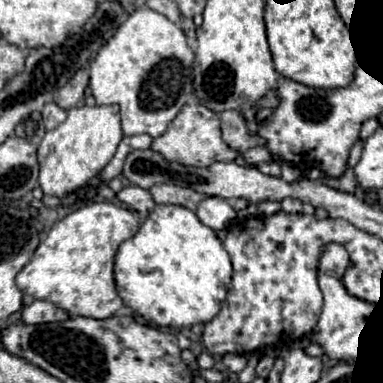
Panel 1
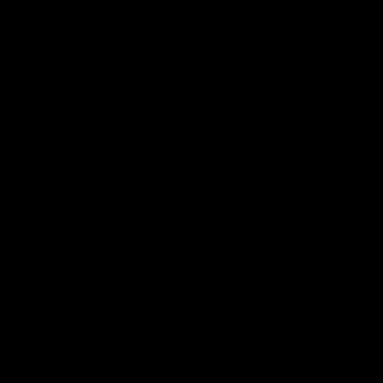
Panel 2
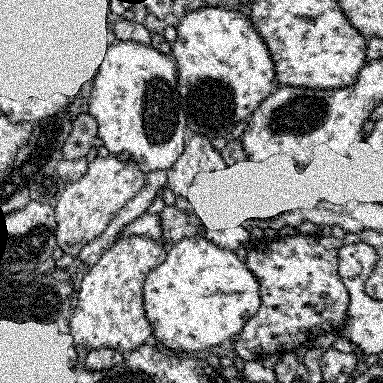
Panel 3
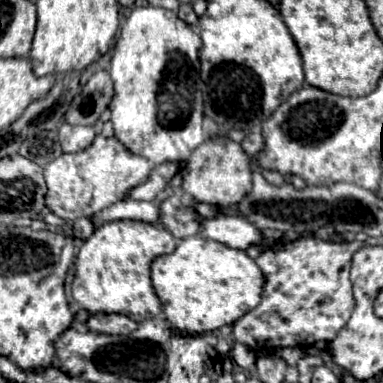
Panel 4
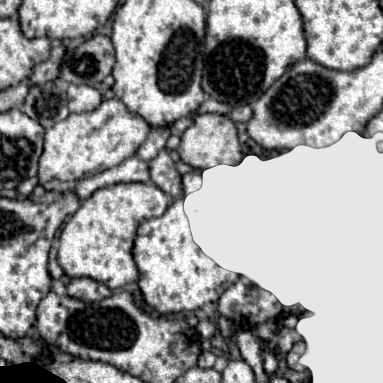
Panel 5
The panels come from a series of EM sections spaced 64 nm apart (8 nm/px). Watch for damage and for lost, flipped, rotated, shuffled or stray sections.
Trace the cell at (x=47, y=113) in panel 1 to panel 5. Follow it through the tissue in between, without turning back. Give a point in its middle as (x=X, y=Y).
(x=84, y=98)

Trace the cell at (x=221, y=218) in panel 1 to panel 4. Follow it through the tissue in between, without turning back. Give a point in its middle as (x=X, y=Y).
(x=238, y=234)

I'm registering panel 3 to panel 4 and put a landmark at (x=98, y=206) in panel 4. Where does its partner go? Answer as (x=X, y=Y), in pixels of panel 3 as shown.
(x=100, y=234)

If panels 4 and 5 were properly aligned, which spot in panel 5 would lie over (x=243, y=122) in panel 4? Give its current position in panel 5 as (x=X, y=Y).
(x=241, y=95)

